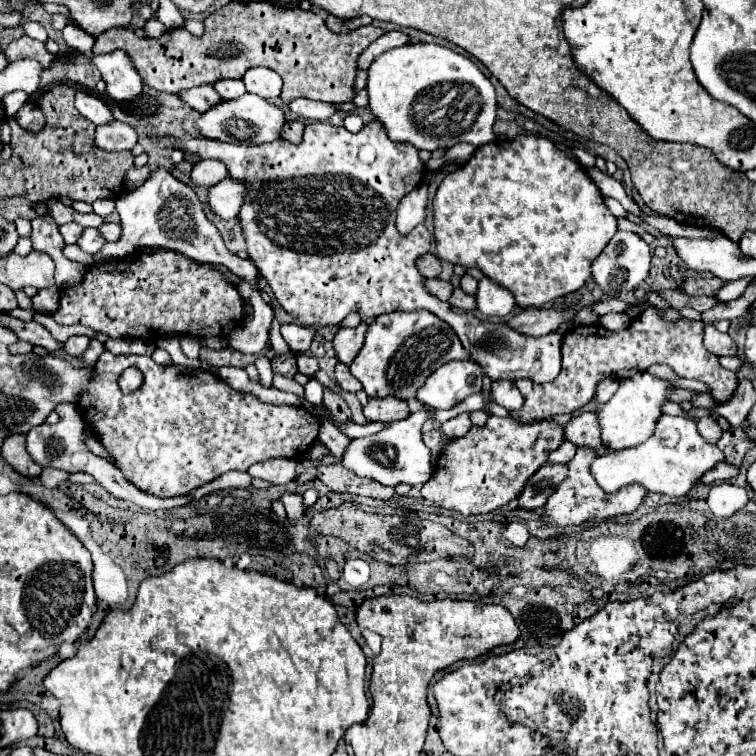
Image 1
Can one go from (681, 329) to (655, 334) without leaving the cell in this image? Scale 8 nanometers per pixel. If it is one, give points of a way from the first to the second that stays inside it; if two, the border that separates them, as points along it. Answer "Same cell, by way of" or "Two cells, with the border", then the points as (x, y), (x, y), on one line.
Same cell, by way of (656, 336)

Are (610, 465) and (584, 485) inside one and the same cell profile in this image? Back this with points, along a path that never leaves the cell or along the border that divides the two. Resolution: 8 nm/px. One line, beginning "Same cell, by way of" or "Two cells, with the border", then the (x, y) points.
Two cells, with the border (597, 457), (589, 467), (589, 471), (597, 482), (597, 487), (600, 487), (601, 491), (604, 491), (605, 494)

